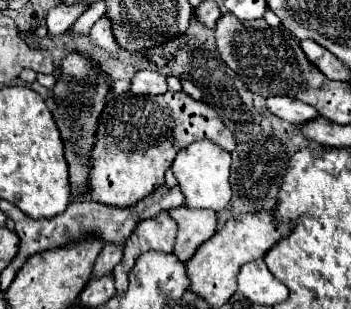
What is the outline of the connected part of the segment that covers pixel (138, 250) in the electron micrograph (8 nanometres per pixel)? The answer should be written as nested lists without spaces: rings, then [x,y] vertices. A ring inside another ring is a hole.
[[[159,212],[155,218],[147,218],[139,222],[135,232],[125,242],[123,260],[113,270],[117,292],[127,290],[127,272],[133,268],[135,260],[149,250],[171,252],[175,234],[177,234],[177,224],[175,220],[171,220],[169,212]]]

